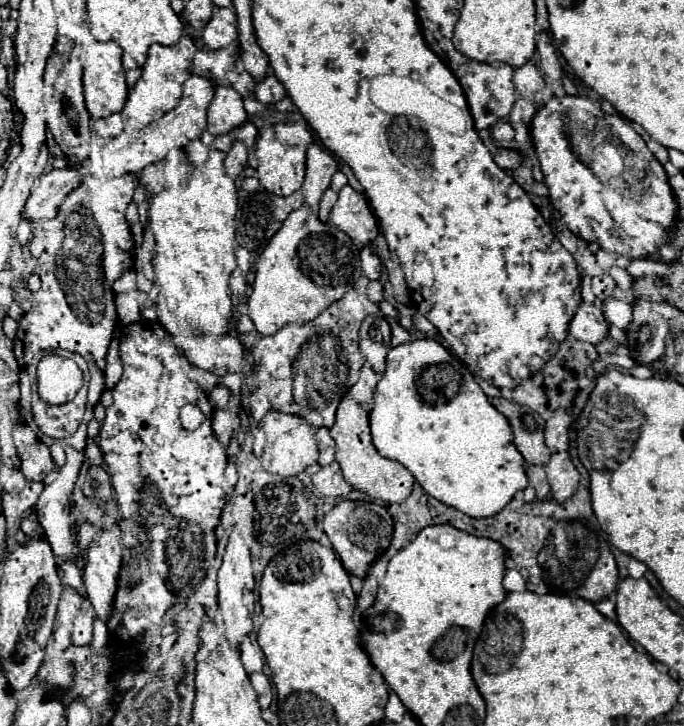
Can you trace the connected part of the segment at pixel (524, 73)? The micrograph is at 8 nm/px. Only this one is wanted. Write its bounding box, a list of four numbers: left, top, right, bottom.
[514,62,546,98]

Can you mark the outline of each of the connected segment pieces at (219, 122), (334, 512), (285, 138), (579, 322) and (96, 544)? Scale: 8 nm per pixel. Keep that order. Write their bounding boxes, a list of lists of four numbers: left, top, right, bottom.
[[206,84,246,134],[324,500,392,576],[254,120,312,194],[568,302,608,344],[82,528,120,620]]

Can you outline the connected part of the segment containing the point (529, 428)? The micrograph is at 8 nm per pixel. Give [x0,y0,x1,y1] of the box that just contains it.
[498,400,550,464]

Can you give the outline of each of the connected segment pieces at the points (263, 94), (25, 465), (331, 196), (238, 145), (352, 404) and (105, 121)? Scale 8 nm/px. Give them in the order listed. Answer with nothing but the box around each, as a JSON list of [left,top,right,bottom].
[[254,76,284,104],[18,440,56,482],[318,188,338,220],[224,140,248,174],[330,366,414,504],[94,112,124,136]]

